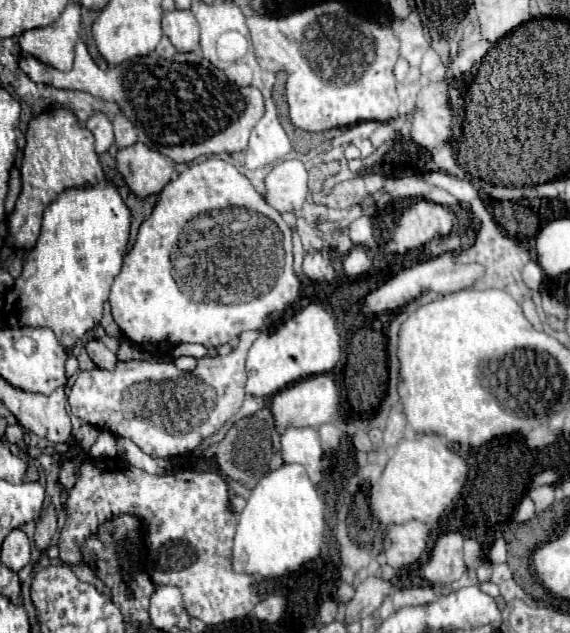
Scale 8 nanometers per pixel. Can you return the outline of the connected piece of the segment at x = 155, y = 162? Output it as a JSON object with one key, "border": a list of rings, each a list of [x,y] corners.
{"border":[[[136,142],[116,156],[118,172],[136,198],[160,194],[162,188],[172,180],[172,164],[160,152],[150,150],[146,144]]]}

